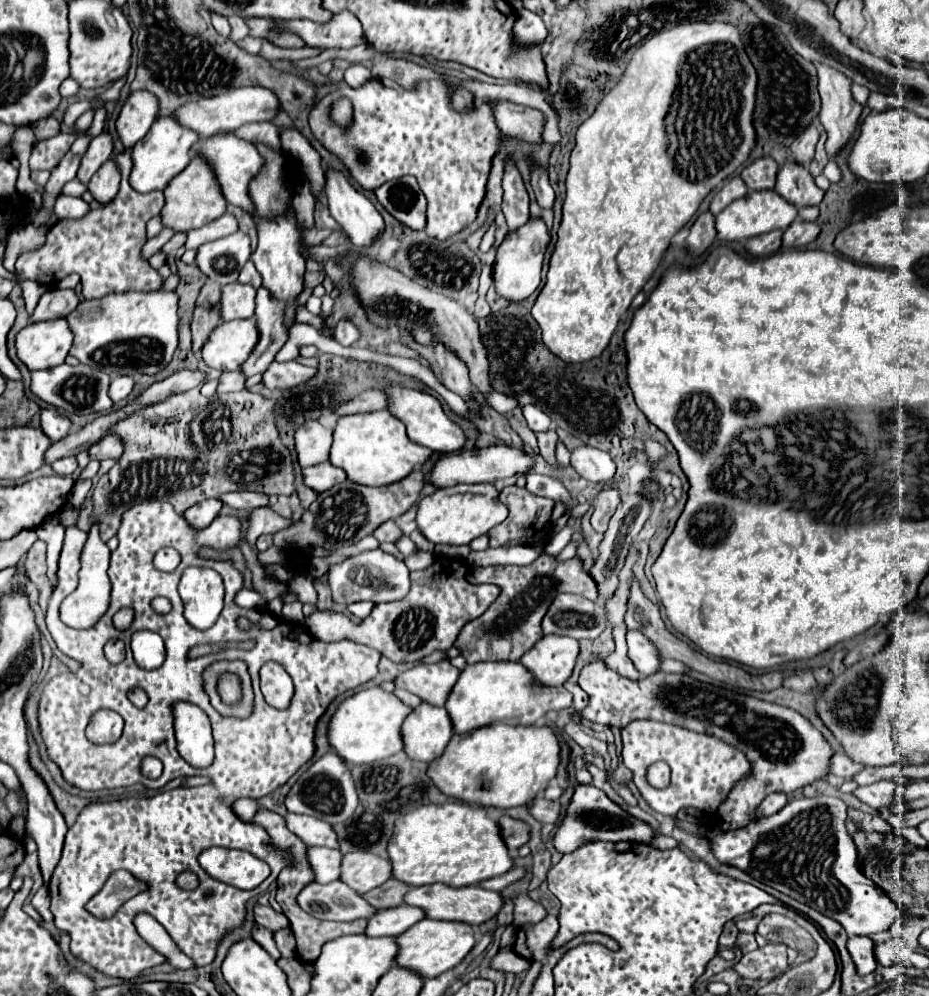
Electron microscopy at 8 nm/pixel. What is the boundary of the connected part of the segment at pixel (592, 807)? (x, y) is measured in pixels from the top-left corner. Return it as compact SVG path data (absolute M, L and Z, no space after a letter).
M574 785L574 795L570 799L570 805L566 809L566 815L554 835L554 847L560 853L570 853L578 849L586 841L638 841L638 843L648 843L652 839L652 829L650 825L634 819L626 811L622 811L616 803L612 803L600 789L594 785Z

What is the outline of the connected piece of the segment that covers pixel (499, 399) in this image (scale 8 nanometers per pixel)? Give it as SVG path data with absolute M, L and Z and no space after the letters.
M474 391L474 397L476 397L478 403L482 403L482 405L490 401L490 405L492 405L498 413L502 413L502 415L506 415L506 413L510 413L512 409L518 407L518 399L516 399L516 397L506 395L506 393L498 393L498 391L494 391L494 395L480 395L478 391Z

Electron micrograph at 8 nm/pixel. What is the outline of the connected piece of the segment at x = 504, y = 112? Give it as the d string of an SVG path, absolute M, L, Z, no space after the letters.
M498 101L494 115L496 115L498 127L506 135L522 139L526 143L536 143L536 145L540 145L544 141L542 131L544 131L546 117L542 111L524 107L524 105L512 103L512 101L502 101L502 103Z

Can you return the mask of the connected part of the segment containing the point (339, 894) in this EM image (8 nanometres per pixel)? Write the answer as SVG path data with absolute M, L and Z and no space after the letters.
M334 881L328 885L308 883L296 897L298 905L314 915L316 919L330 921L354 921L358 917L374 915L374 907L370 907L356 891L352 891L346 883Z

